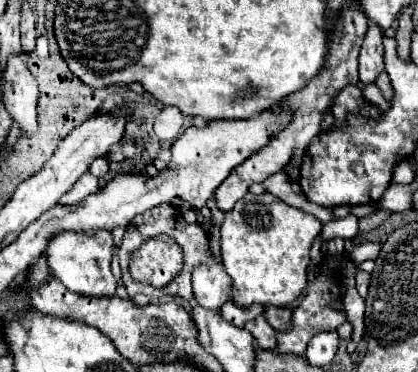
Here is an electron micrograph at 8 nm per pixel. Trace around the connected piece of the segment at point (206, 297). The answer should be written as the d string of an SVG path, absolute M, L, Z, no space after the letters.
M211 258L207 264L193 270L193 292L199 306L221 312L221 306L231 300L231 278L223 266Z

